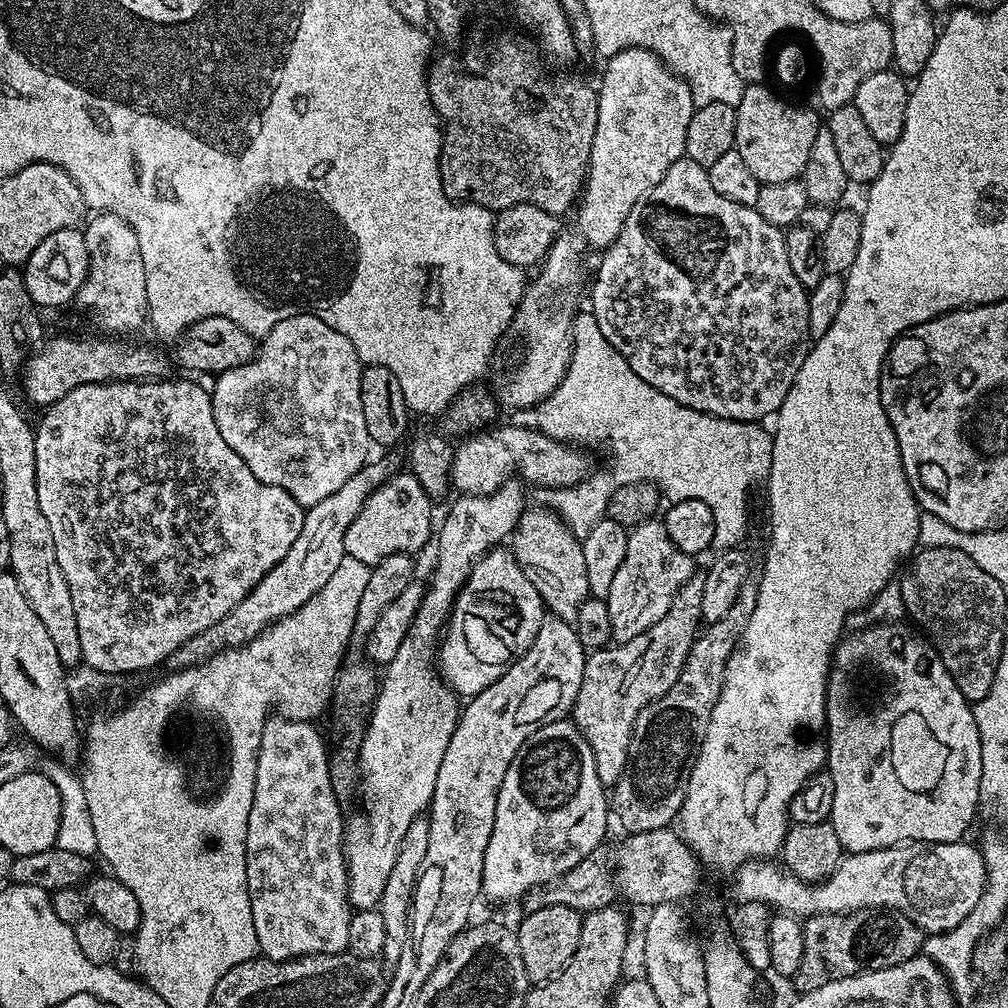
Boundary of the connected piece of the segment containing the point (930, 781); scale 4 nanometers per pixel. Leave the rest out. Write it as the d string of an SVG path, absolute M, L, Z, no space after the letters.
M907 623L874 624L864 626L856 632L845 635L832 653L832 666L828 670L828 689L826 690L826 771L834 778L834 810L831 825L838 842L845 853L869 852L879 848L895 848L905 842L921 844L958 844L977 819L980 803L980 779L982 778L982 742L981 725L974 722L973 705L954 686L950 670L942 662L935 648L919 631L913 630Z

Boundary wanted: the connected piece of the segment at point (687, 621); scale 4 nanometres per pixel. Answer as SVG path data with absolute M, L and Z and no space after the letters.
M693 574L678 590L674 602L670 602L670 610L654 622L638 638L621 641L619 644L609 645L607 648L595 649L587 653L584 662L584 677L582 686L578 686L578 698L572 707L570 719L578 726L578 730L590 742L590 750L594 750L594 766L598 766L598 778L605 786L611 786L622 778L622 770L626 770L628 761L628 747L634 730L634 722L638 714L642 714L644 707L666 694L674 682L678 682L678 674L682 674L682 666L692 649L692 643L702 631L704 619L702 608L702 590L704 577Z

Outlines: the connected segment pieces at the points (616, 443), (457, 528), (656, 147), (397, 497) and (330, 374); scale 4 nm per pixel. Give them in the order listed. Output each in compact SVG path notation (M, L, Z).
M577 311L576 320L572 324L572 357L568 373L558 387L536 405L534 415L535 427L550 438L573 446L587 446L589 449L608 448L609 454L612 455L608 468L602 469L601 472L593 471L573 488L543 489L543 503L559 514L560 519L581 542L586 538L586 534L590 534L590 530L594 530L594 526L598 526L600 520L607 517L614 490L639 480L647 480L656 485L665 501L706 502L706 506L710 506L714 514L717 549L735 549L744 544L744 535L748 532L748 491L751 490L752 484L768 479L773 433L769 429L767 432L763 428L765 425L760 422L723 420L687 408L674 402L674 398L666 398L666 394L654 390L650 382L642 382L642 378L638 378L638 374L630 370L630 362L626 362L626 358L622 358L622 354L618 354L618 350L614 350L610 342L606 342L591 311Z
M509 482L503 484L498 490L491 492L489 496L470 496L467 494L457 495L456 501L452 504L452 509L448 512L448 517L444 520L444 525L439 525L438 531L434 536L434 548L436 544L436 565L432 568L432 581L427 581L424 597L420 599L418 610L414 614L414 618L410 622L410 630L406 630L406 638L402 638L402 646L398 646L398 654L394 654L394 658L390 663L383 665L382 679L378 684L376 694L376 703L370 709L370 715L366 720L364 729L364 740L360 744L360 762L358 765L358 792L359 795L364 795L364 816L360 816L356 820L356 824L349 823L344 833L344 857L348 863L348 902L353 909L363 910L366 908L376 908L382 898L382 890L386 890L386 881L390 878L390 870L394 867L395 860L398 859L398 846L402 846L402 837L405 836L406 830L410 830L410 822L421 819L425 815L429 804L432 802L434 794L434 782L438 782L438 766L442 766L442 758L446 755L446 746L450 746L450 734L454 734L456 729L456 721L460 718L462 711L461 701L458 699L457 693L444 679L443 675L438 671L437 665L434 663L434 653L437 651L438 645L442 639L442 633L448 626L448 619L452 616L452 608L456 605L456 596L463 590L464 584L470 578L470 574L474 570L476 563L493 548L503 545L505 541L512 535L512 531L518 526L520 516L526 510L524 504L525 485L520 482Z
M627 48L607 57L605 64L608 65L604 68L604 77L598 83L597 129L590 150L587 179L574 212L575 231L589 249L597 250L610 247L614 238L622 234L622 226L626 226L626 218L630 218L630 210L634 210L638 198L646 198L646 194L666 178L666 170L682 159L686 126L690 126L694 111L690 86L683 78L675 76L650 50Z
M397 471L385 484L378 486L378 490L366 498L354 522L350 522L350 530L346 530L344 539L344 551L350 558L358 558L358 562L371 566L382 562L382 558L390 558L390 554L416 554L419 548L427 544L429 547L434 536L434 501L428 497L426 490L422 490L422 482L418 482L411 471L403 471Z
M311 312L291 316L262 337L250 362L215 377L216 385L210 388L214 422L218 422L230 450L250 466L254 478L286 490L307 510L322 498L330 498L370 459L366 417L362 414L361 367L356 348L346 334L338 334Z

